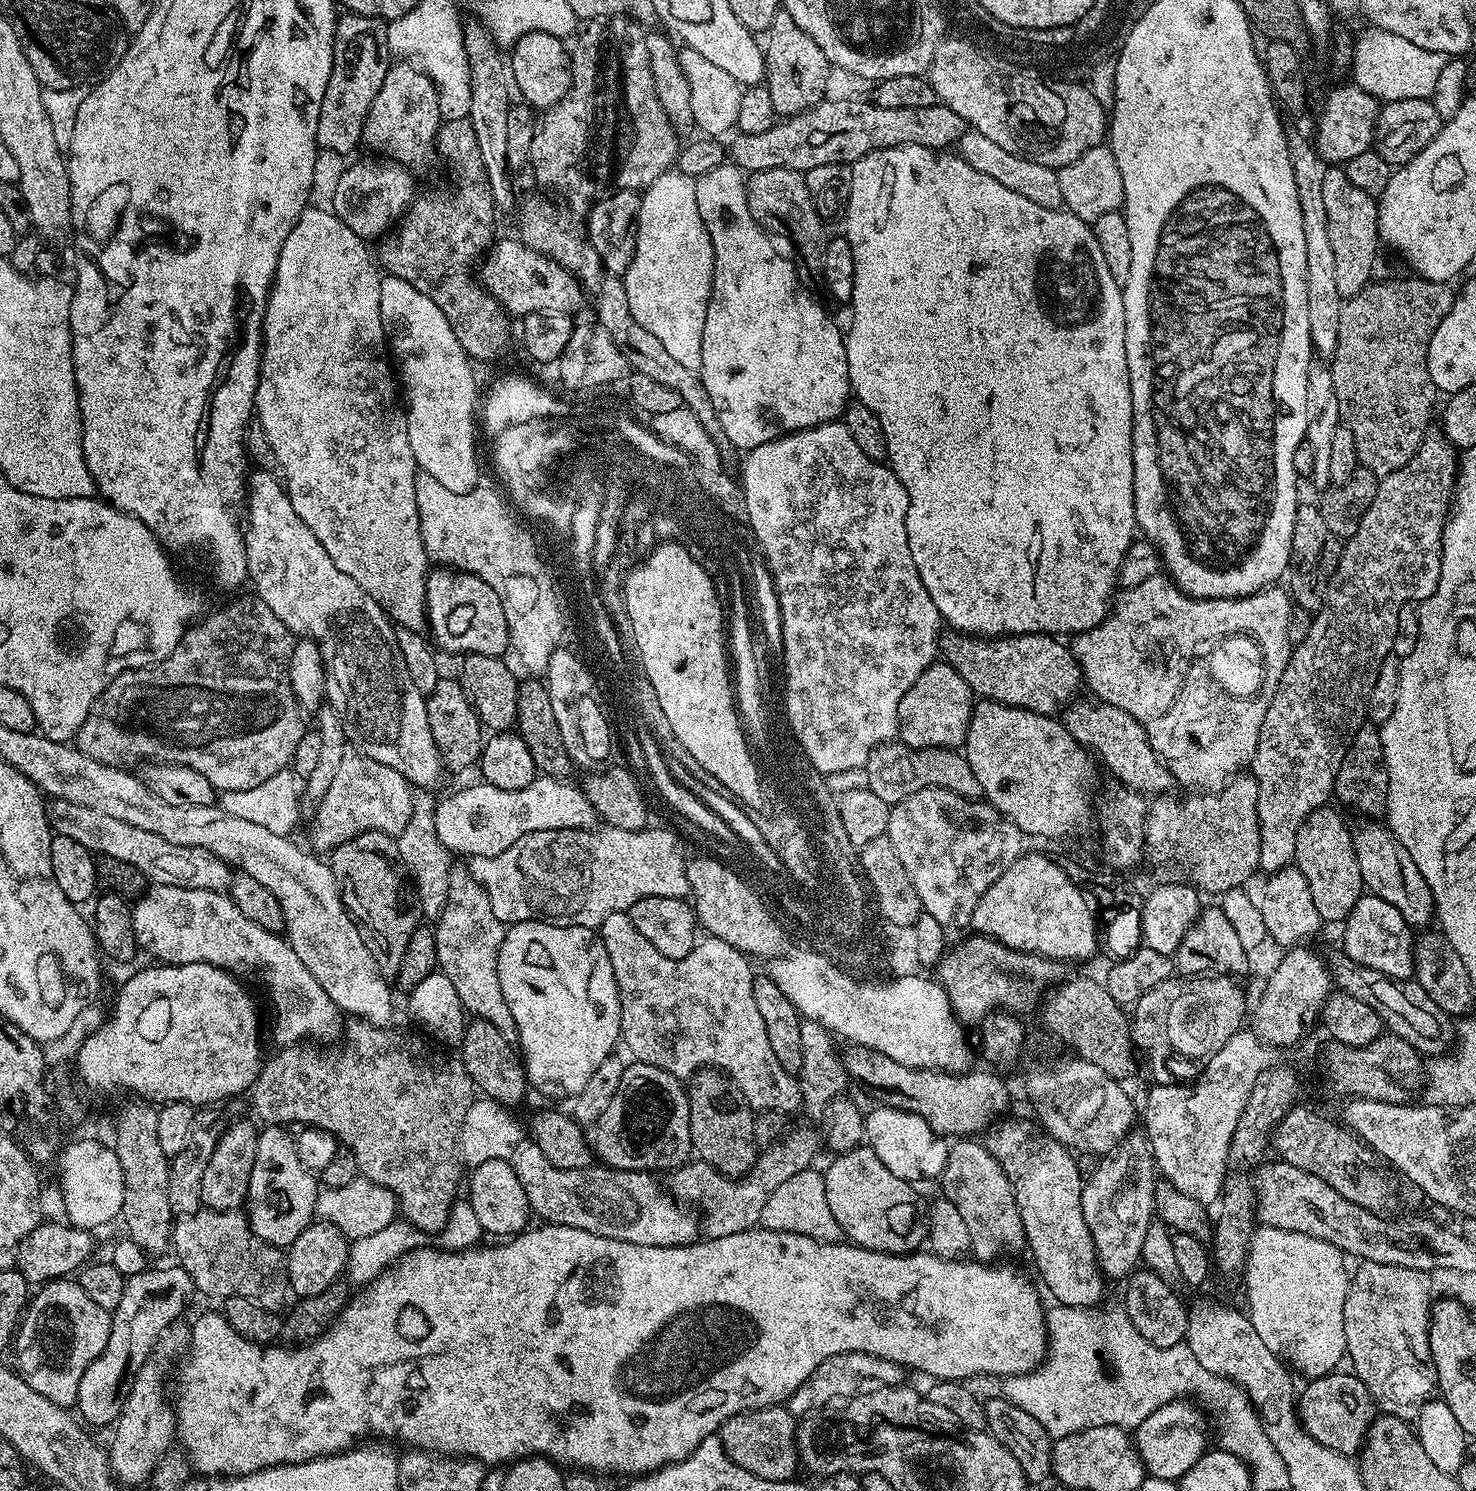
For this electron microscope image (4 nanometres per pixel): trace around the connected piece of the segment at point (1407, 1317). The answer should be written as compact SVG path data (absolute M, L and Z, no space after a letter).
M1369 1260L1355 1266L1356 1272L1354 1268L1346 1294L1346 1310L1342 1314L1346 1330L1346 1356L1349 1361L1352 1359L1351 1371L1364 1383L1381 1413L1409 1422L1415 1421L1424 1404L1433 1399L1438 1388L1428 1341L1428 1319L1432 1317L1434 1303L1429 1273Z

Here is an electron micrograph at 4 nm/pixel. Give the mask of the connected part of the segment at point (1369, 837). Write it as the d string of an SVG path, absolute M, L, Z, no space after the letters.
M1364 822L1352 833L1354 854L1358 854L1358 870L1362 870L1362 882L1371 895L1382 898L1382 902L1390 902L1398 914L1413 929L1420 930L1433 923L1436 903L1432 897L1430 886L1426 886L1426 878L1422 878L1422 870L1414 866L1414 858L1410 858L1410 850L1398 842L1391 828L1384 822Z

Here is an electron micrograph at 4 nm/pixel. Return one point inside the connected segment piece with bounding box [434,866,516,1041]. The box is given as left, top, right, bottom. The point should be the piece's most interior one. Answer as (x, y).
(469, 935)

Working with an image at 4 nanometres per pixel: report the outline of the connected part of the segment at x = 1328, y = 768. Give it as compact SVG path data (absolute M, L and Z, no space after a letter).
M1425 435L1424 441L1418 446L1414 456L1406 462L1406 466L1394 470L1380 480L1378 494L1374 494L1374 502L1370 502L1366 514L1362 514L1362 518L1358 522L1358 530L1354 530L1354 534L1343 541L1336 573L1333 574L1332 581L1328 584L1328 591L1324 593L1324 604L1320 607L1320 611L1313 615L1312 625L1301 635L1304 637L1301 638L1300 645L1297 648L1295 645L1291 649L1286 670L1274 690L1274 698L1267 701L1268 709L1266 707L1263 709L1262 730L1254 742L1254 751L1250 756L1250 775L1256 779L1258 786L1258 826L1260 827L1260 864L1258 868L1261 873L1271 874L1293 863L1296 854L1296 839L1302 822L1314 809L1323 808L1329 803L1336 786L1336 775L1342 766L1342 758L1346 758L1348 743L1352 741L1360 725L1365 723L1368 695L1374 686L1374 678L1378 674L1382 662L1392 652L1394 634L1398 634L1398 610L1402 610L1402 606L1409 602L1428 601L1438 586L1438 578L1443 573L1444 524L1448 520L1450 505L1454 500L1458 452L1443 435L1432 435Z

